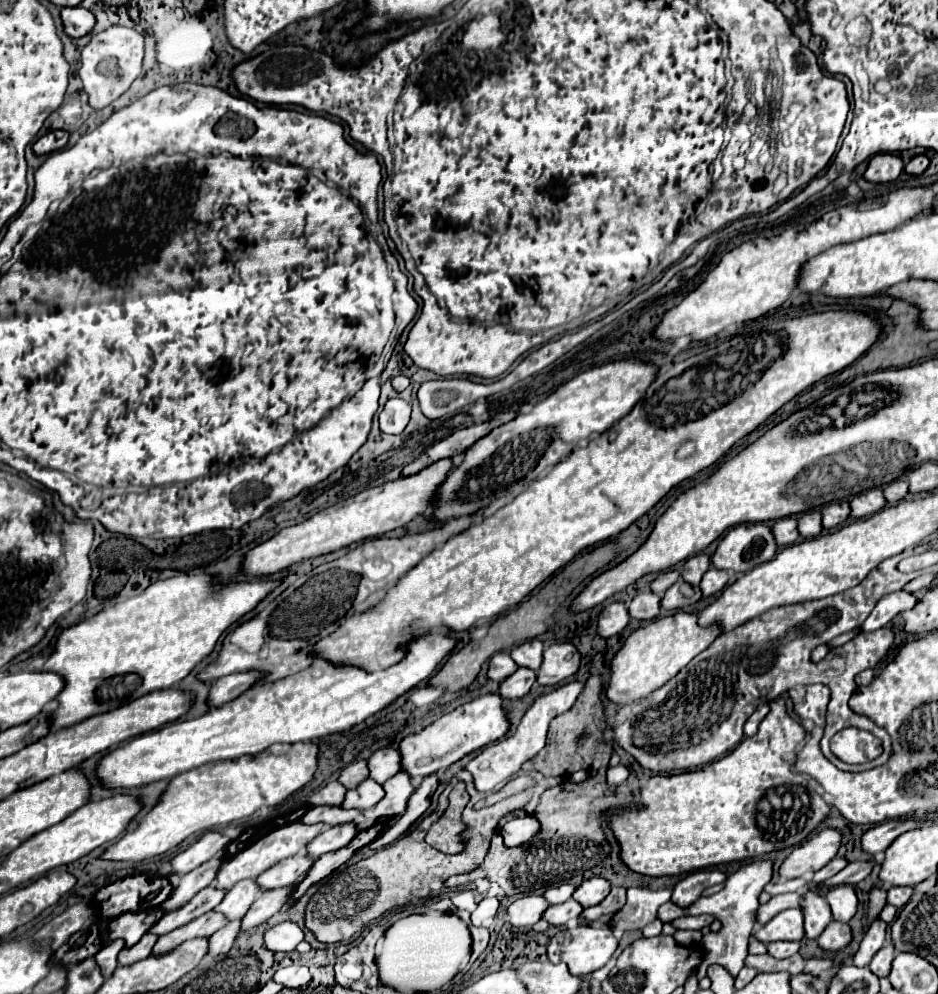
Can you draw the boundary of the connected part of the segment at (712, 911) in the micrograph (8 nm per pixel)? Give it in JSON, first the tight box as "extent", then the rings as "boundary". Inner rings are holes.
{"extent":[657,859,774,977],"boundary":[[[770,859],[748,863],[726,879],[726,885],[720,893],[716,893],[712,897],[700,897],[688,909],[682,909],[669,901],[660,906],[657,918],[665,924],[684,915],[718,917],[722,921],[722,929],[716,935],[702,937],[702,949],[704,949],[704,961],[702,963],[704,965],[722,965],[732,977],[736,977],[740,973],[740,969],[744,967],[744,961],[748,955],[748,941],[750,941],[750,935],[754,929],[754,919],[756,919],[756,909],[758,909],[758,895],[772,881],[772,873],[774,873],[774,863]]]}

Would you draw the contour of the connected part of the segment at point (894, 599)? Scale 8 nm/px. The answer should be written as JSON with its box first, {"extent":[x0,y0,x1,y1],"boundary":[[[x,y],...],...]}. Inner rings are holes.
{"extent":[860,591,916,631],"boundary":[[[898,591],[898,593],[885,595],[878,601],[878,605],[874,607],[874,611],[868,615],[868,619],[864,621],[864,625],[860,627],[860,631],[882,629],[896,615],[912,609],[914,605],[916,605],[916,597],[910,595],[910,593],[906,593],[906,591]]]}

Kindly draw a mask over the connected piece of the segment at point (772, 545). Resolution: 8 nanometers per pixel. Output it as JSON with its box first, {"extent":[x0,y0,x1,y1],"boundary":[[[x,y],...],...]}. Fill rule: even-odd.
{"extent":[712,523,778,573],"boundary":[[[744,523],[732,527],[718,543],[716,553],[712,555],[712,565],[716,569],[746,573],[770,561],[776,551],[778,545],[774,541],[774,533],[770,533],[770,525]]]}

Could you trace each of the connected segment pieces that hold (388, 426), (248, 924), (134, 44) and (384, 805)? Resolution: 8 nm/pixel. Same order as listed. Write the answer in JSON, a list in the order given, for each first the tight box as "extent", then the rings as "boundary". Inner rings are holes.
[{"extent":[380,397,412,435],"boundary":[[[398,397],[388,399],[388,403],[384,405],[384,409],[380,413],[380,429],[390,435],[402,433],[410,421],[410,411],[412,411],[412,407],[404,399],[398,399]]]},{"extent":[242,885,294,931],"boundary":[[[290,885],[286,889],[262,891],[260,897],[250,907],[250,911],[244,915],[244,919],[242,919],[242,931],[244,929],[252,929],[256,925],[262,925],[272,915],[276,915],[280,909],[284,909],[290,903],[290,893],[294,893],[294,885]]]},{"extent":[78,25,144,109],"boundary":[[[114,25],[102,33],[92,35],[90,43],[82,51],[80,57],[82,65],[78,69],[78,75],[84,83],[84,91],[90,97],[90,107],[104,109],[106,105],[116,101],[122,93],[126,93],[132,81],[142,71],[142,57],[144,57],[144,37],[134,29]]]},{"extent":[358,769,414,829],"boundary":[[[402,769],[398,771],[394,777],[390,777],[390,781],[384,783],[384,791],[386,797],[372,809],[362,811],[364,821],[358,825],[358,829],[368,829],[374,823],[378,823],[380,817],[398,817],[406,811],[406,801],[410,799],[410,795],[414,793],[414,781],[410,781],[410,775]]]}]

